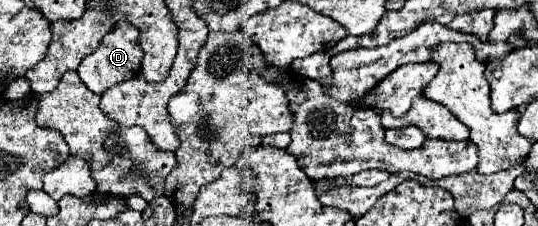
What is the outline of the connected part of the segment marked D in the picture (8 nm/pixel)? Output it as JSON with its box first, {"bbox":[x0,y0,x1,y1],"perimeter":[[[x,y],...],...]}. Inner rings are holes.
{"bbox":[78,20,142,96],"perimeter":[[[118,20],[114,24],[114,28],[102,38],[98,50],[94,50],[90,56],[86,56],[80,66],[78,66],[78,76],[82,78],[82,82],[96,92],[98,96],[102,96],[108,88],[112,88],[114,84],[122,82],[122,80],[130,80],[134,76],[138,76],[140,72],[140,60],[142,60],[142,48],[138,46],[138,28],[132,26],[128,20]]]}

